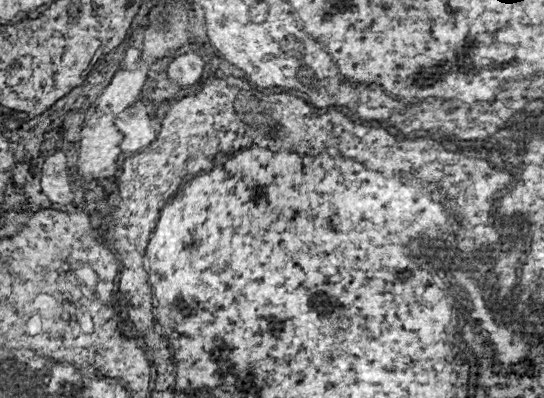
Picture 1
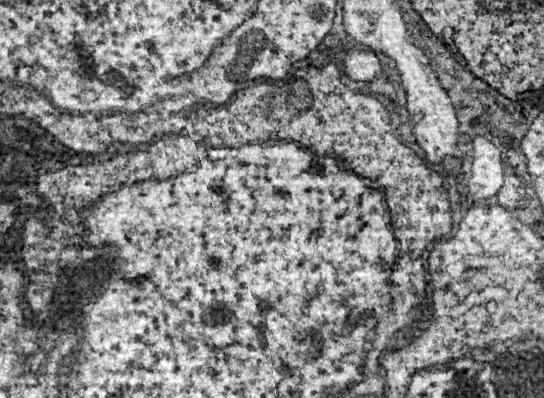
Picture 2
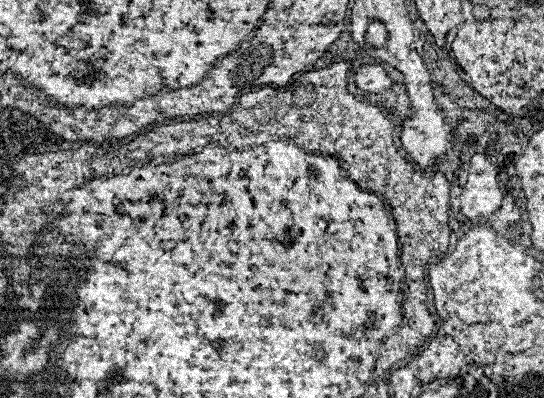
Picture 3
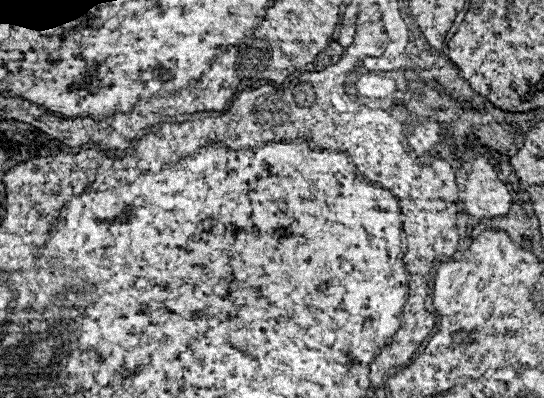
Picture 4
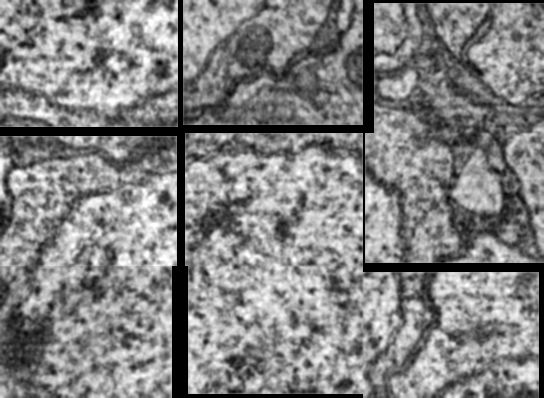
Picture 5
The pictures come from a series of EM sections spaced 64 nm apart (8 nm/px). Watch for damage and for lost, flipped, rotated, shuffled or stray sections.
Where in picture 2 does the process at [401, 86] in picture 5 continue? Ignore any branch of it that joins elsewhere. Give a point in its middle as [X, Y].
[360, 65]

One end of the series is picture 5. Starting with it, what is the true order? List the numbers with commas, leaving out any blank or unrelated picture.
5, 4, 3, 2, 1

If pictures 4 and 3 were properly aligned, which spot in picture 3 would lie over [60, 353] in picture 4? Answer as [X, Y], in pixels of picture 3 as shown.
[51, 341]

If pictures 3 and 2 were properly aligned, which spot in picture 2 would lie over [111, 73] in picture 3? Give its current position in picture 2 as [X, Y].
[115, 85]

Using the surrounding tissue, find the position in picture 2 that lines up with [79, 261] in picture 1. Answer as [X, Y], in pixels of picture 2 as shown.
[469, 255]

